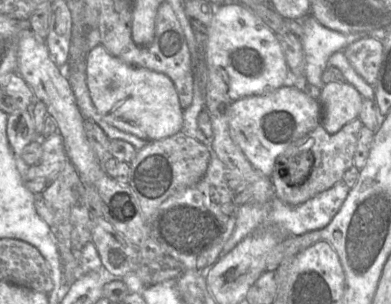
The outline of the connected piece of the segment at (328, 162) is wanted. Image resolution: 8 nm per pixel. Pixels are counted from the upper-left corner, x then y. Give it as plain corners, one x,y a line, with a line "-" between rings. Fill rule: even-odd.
356,118
345,124
338,132
330,134
322,125
319,125
305,136
291,143
276,158
270,176
275,197
287,205
297,206
341,181
345,171
354,165
354,154
359,131
362,126
361,120
-
303,151
310,151
313,155
311,171
303,183
299,185
290,185
283,179
281,169
292,157

